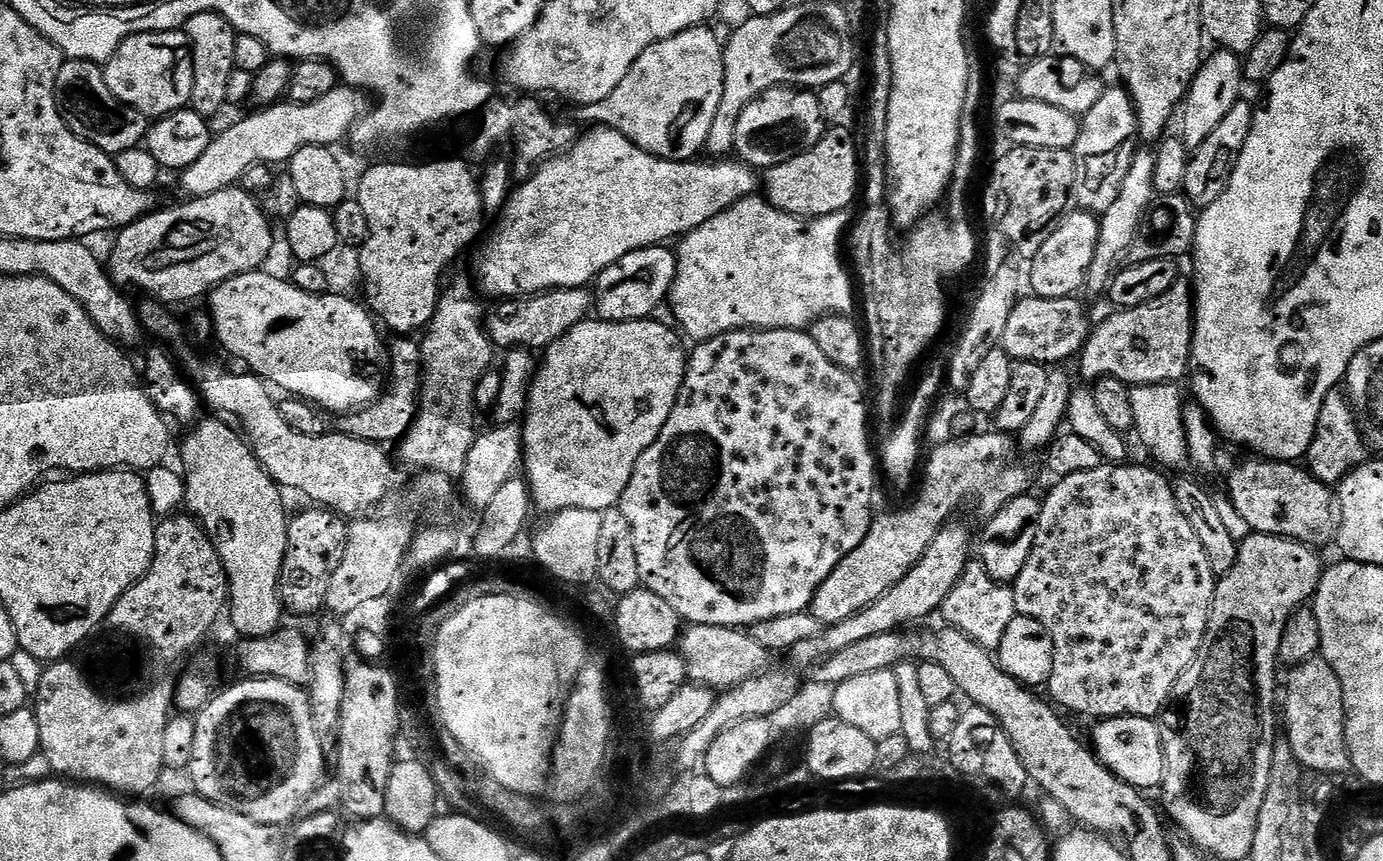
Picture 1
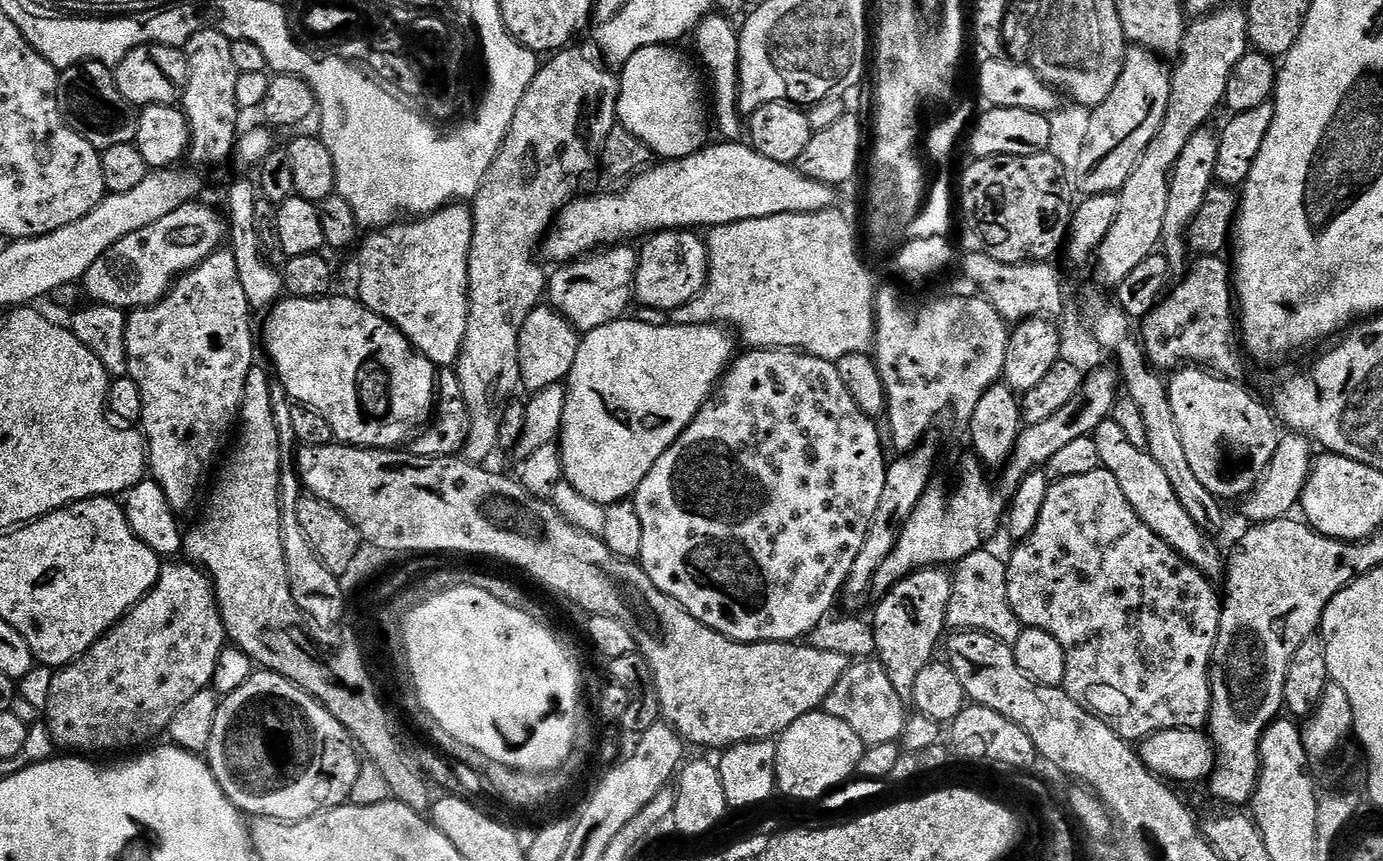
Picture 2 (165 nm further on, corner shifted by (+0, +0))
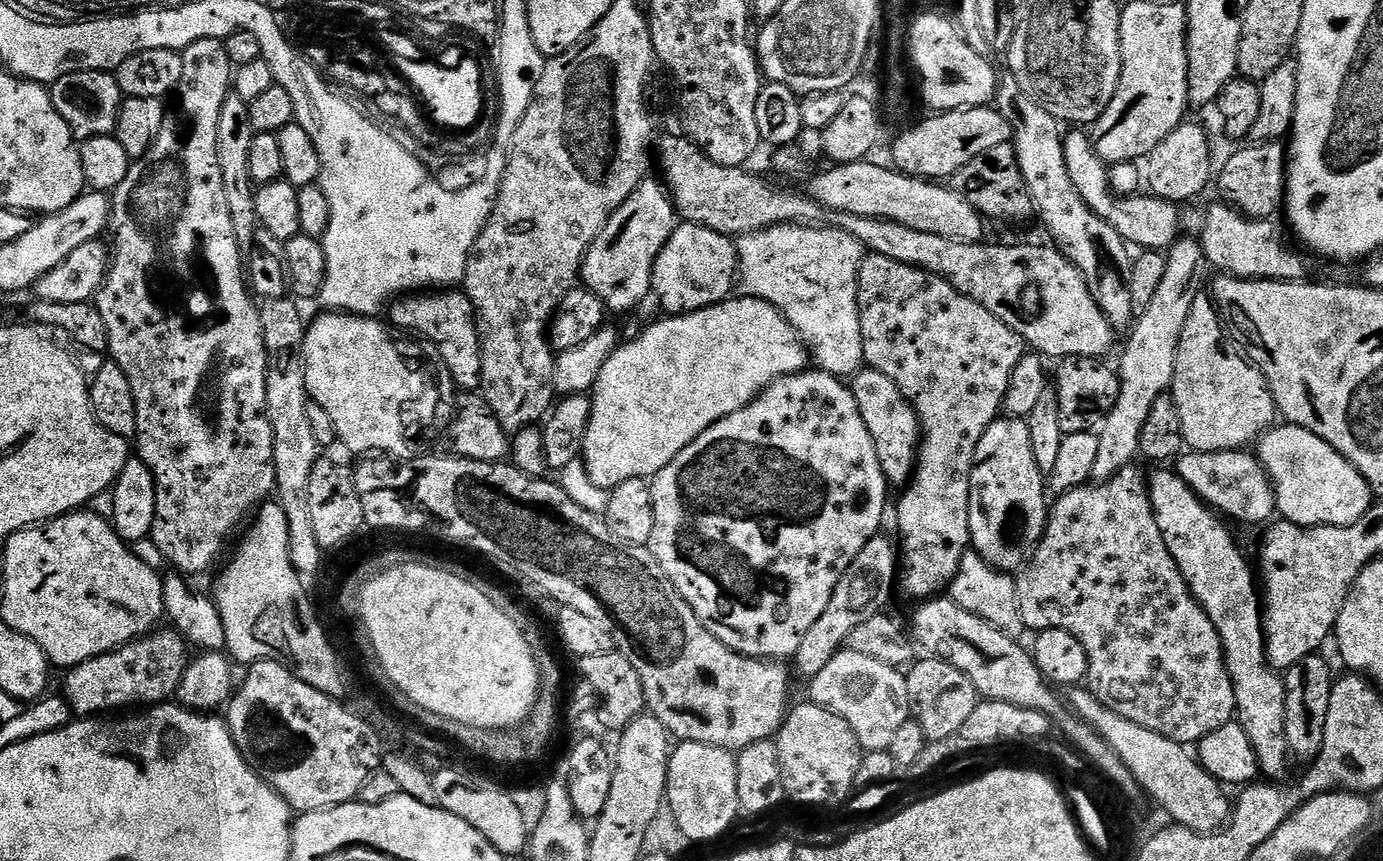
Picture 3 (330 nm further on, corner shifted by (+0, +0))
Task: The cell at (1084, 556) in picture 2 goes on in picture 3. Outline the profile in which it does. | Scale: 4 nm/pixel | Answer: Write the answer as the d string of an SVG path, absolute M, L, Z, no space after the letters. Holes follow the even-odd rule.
M1136 466L1121 468L1109 480L1097 483L1095 486L1075 488L1063 493L1057 500L1060 501L1057 504L1053 503L1048 513L1048 522L1044 525L1044 537L1036 545L1036 551L1032 553L1022 571L1015 577L1020 617L1025 629L1036 628L1037 633L1060 630L1076 638L1082 644L1082 650L1086 652L1088 659L1086 681L1088 691L1094 694L1094 698L1098 698L1098 702L1104 708L1129 720L1131 724L1137 724L1154 734L1170 738L1178 744L1192 746L1209 736L1211 732L1233 723L1236 715L1236 699L1228 668L1224 664L1224 647L1210 618L1193 599L1192 593L1184 587L1184 579L1180 577L1178 566L1174 558L1170 558L1170 550L1166 550L1166 542L1162 542L1158 522L1154 522L1146 476L1143 476Z

